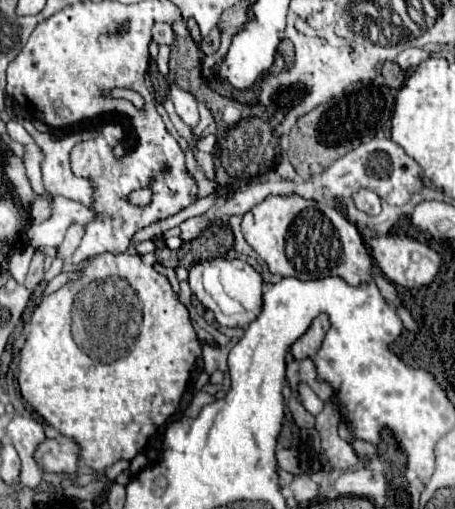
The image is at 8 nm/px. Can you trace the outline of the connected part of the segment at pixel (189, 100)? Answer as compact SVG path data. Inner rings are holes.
M175 81L169 83L169 97L175 105L175 111L179 113L179 117L189 125L195 127L199 121L199 111L197 111L197 99L193 93L181 89Z

